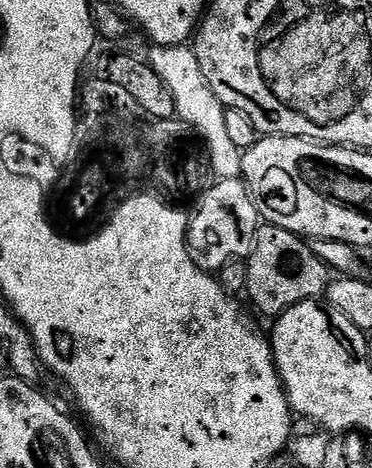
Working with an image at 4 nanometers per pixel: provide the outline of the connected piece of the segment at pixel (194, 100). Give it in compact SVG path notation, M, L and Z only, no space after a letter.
M188 44L153 45L147 54L149 66L167 83L167 91L171 91L171 99L175 99L176 120L187 123L190 130L201 136L204 148L209 151L209 165L218 174L220 180L232 181L241 177L241 159L243 150L235 147L227 132L225 110L227 106L211 91L211 83L207 83L207 75L203 75L203 67L199 67L199 59Z

